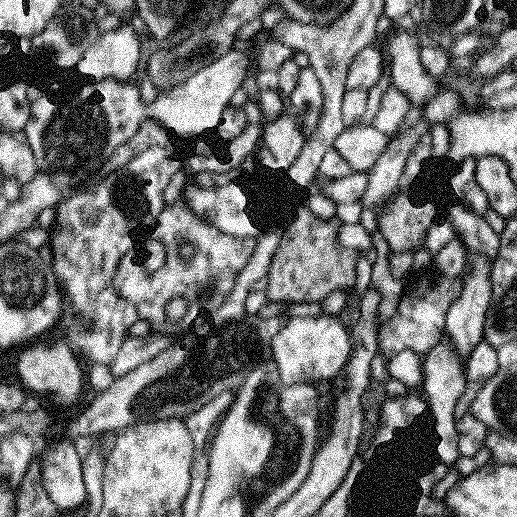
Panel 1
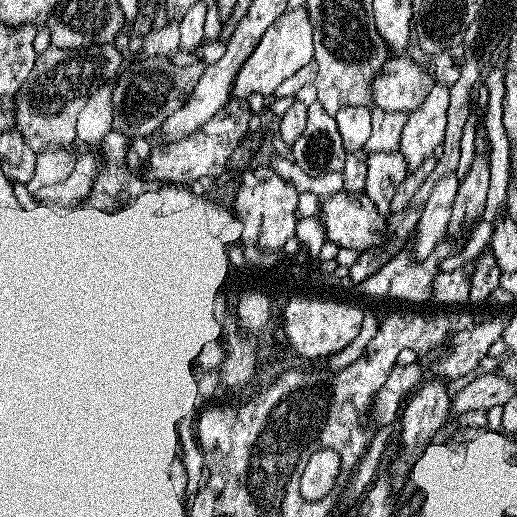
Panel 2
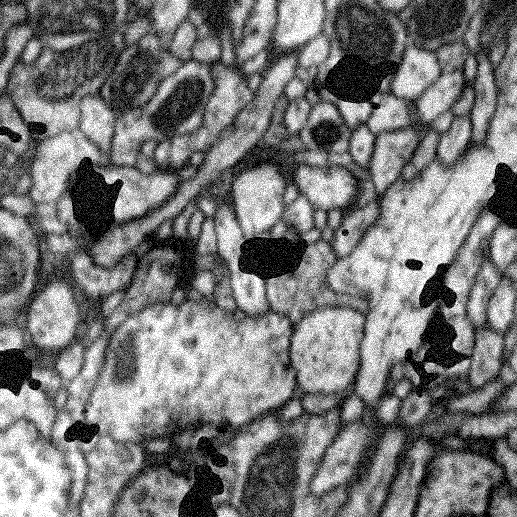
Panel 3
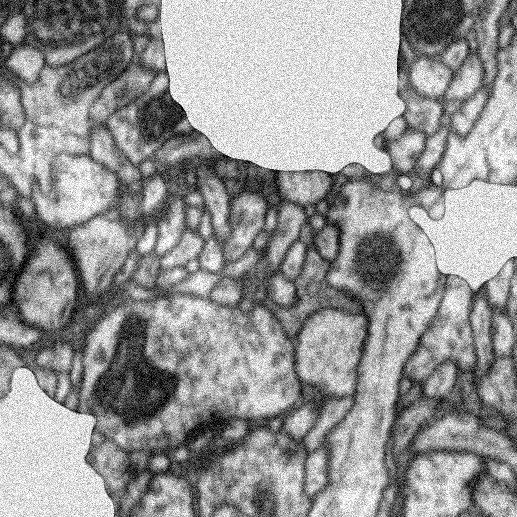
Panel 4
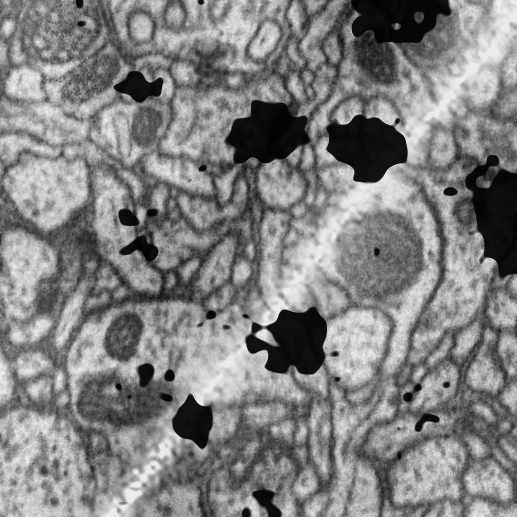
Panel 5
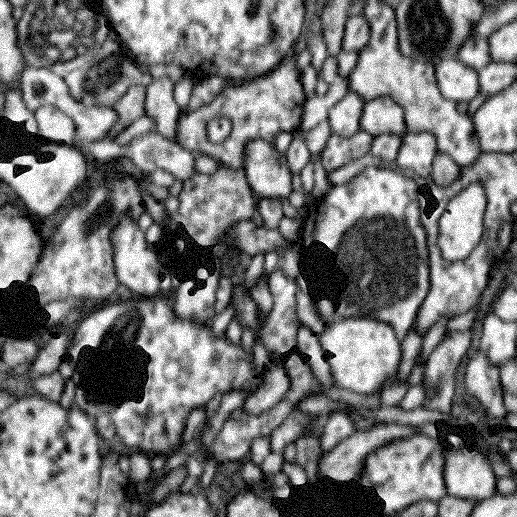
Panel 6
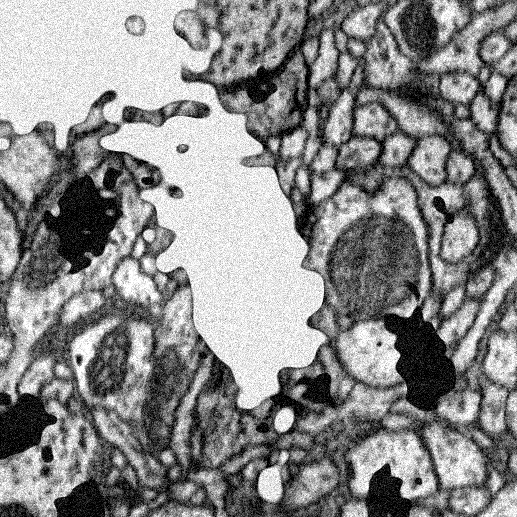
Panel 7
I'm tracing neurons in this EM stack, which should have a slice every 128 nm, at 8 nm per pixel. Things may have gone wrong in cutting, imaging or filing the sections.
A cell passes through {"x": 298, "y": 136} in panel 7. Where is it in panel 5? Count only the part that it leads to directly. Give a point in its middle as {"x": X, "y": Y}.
{"x": 374, "y": 64}

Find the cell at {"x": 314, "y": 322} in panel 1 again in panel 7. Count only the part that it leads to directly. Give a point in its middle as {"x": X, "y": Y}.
{"x": 381, "y": 353}

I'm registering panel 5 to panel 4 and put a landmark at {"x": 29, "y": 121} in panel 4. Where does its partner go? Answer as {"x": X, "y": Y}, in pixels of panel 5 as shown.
{"x": 24, "y": 127}

